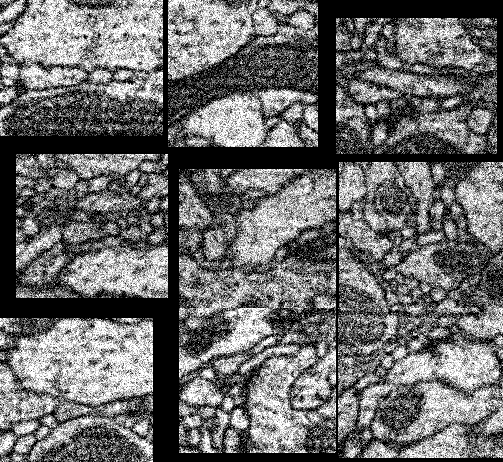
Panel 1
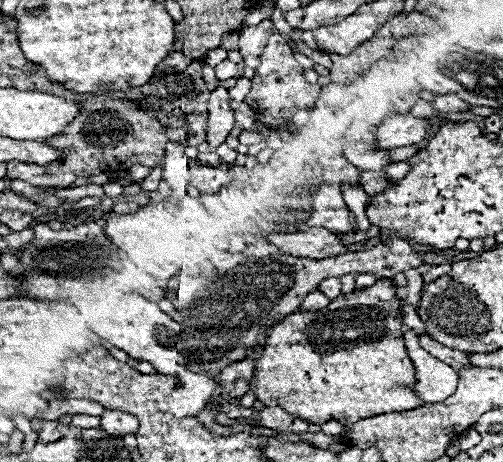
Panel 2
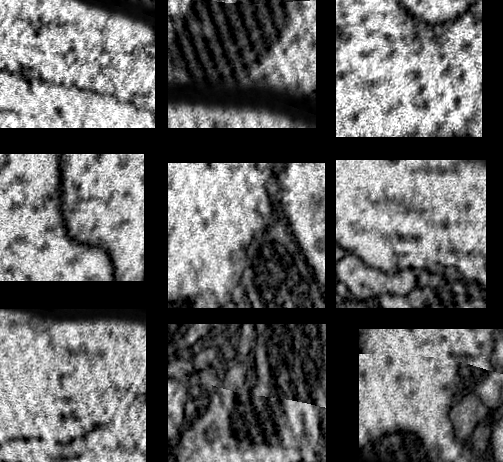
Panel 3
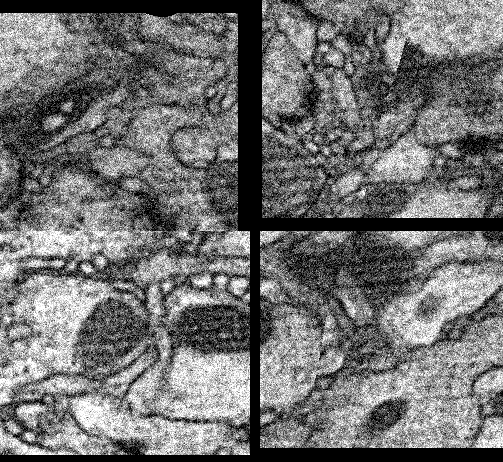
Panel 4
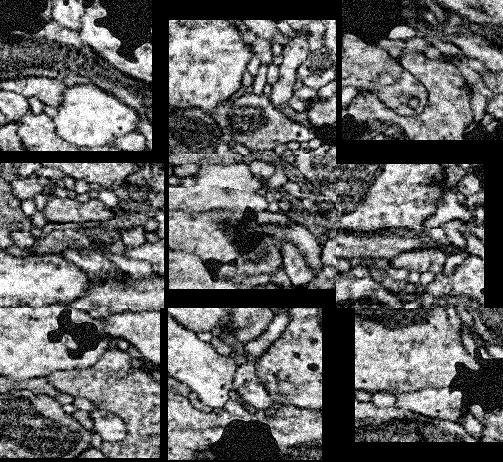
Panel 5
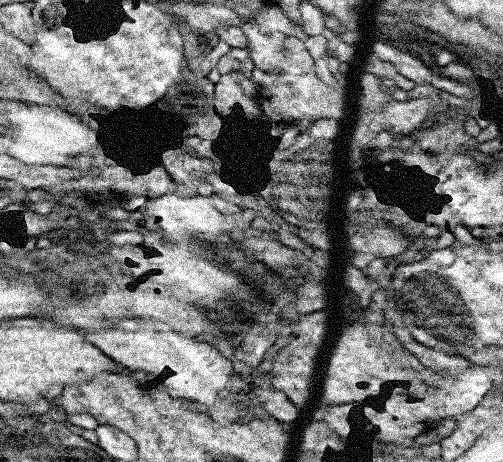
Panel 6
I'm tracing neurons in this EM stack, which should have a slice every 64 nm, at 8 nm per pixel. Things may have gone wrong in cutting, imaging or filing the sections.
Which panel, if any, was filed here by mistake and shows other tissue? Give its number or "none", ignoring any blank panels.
3

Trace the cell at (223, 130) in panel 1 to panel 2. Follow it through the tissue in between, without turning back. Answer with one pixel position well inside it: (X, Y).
(26, 116)

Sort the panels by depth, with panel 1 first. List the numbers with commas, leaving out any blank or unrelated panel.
1, 5, 6, 4, 2

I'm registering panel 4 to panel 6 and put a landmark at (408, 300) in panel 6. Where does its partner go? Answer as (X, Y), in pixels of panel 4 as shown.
(129, 326)

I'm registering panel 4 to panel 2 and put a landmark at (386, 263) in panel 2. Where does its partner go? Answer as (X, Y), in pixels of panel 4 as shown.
(177, 270)

